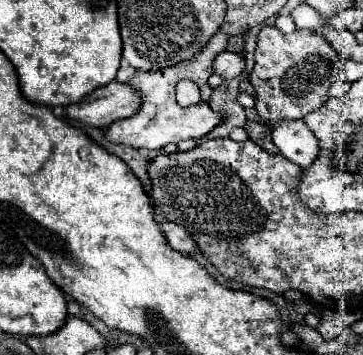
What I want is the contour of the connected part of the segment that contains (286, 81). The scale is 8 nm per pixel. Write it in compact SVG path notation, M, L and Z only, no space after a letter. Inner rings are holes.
M265 26L257 34L255 66L249 82L255 88L255 108L261 118L273 126L285 118L303 118L317 110L325 100L331 84L335 82L343 60L333 46L313 30L295 30L291 34L279 32L275 26Z

